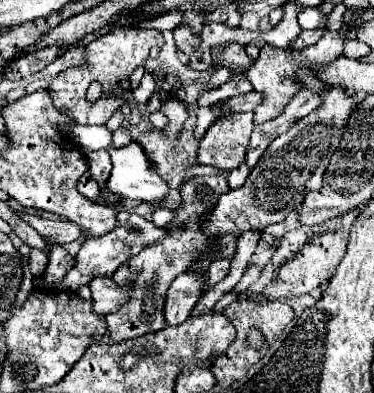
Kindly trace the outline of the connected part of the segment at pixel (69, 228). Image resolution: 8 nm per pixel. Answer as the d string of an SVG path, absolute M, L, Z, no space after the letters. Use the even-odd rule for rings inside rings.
M20 214L24 220L28 220L32 224L32 228L36 228L36 232L44 238L50 238L58 244L68 244L74 242L78 238L88 238L86 232L82 232L82 228L78 228L78 224L70 224L68 220L48 220L42 216L32 216L32 214Z

